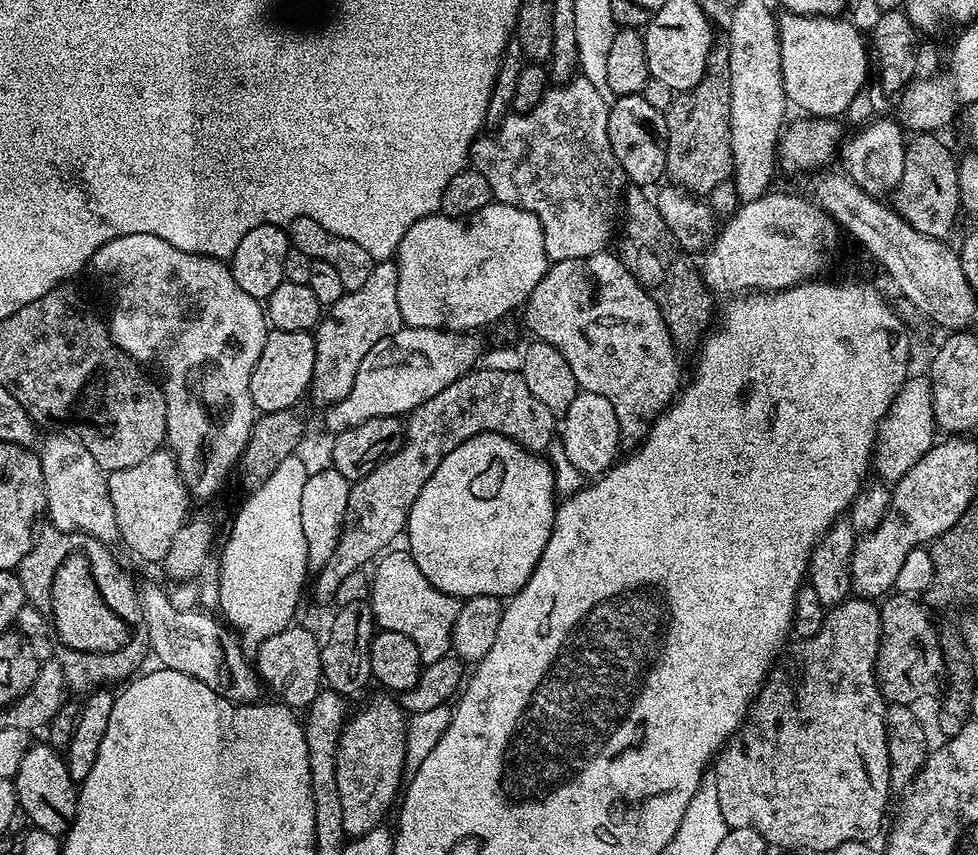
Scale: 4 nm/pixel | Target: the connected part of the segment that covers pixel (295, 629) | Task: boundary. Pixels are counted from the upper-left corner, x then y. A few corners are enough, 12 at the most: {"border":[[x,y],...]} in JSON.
{"border":[[292,624],[260,642],[254,667],[307,709],[323,685],[321,641]]}

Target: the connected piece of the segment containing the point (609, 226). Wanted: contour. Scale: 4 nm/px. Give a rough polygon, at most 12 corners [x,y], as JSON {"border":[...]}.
{"border":[[580,74],[472,144],[549,261],[605,251],[626,177]]}

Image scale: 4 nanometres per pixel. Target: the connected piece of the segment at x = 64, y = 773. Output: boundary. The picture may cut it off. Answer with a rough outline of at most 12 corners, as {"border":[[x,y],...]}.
{"border":[[48,742],[29,748],[14,777],[29,825],[63,837],[77,781]]}

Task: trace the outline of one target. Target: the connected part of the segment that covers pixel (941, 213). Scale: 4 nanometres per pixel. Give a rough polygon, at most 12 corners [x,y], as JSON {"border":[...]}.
{"border":[[936,134],[907,141],[894,207],[947,241],[961,215],[958,160]]}

